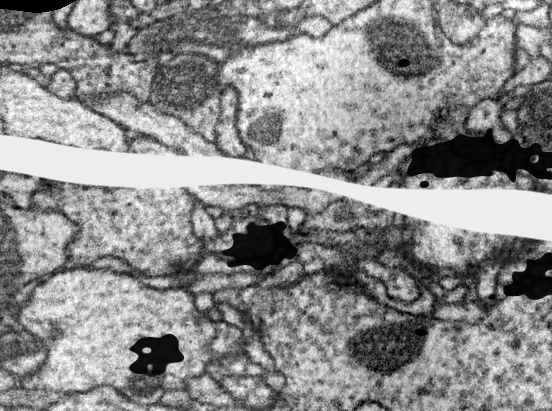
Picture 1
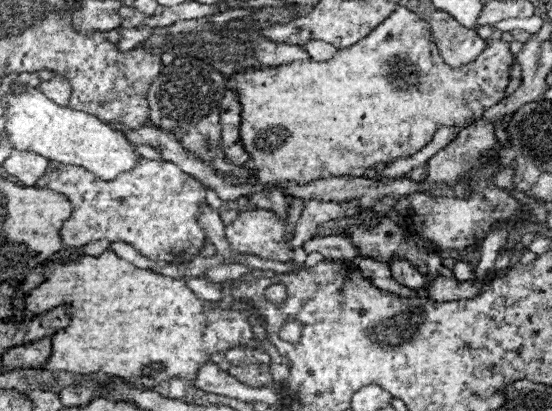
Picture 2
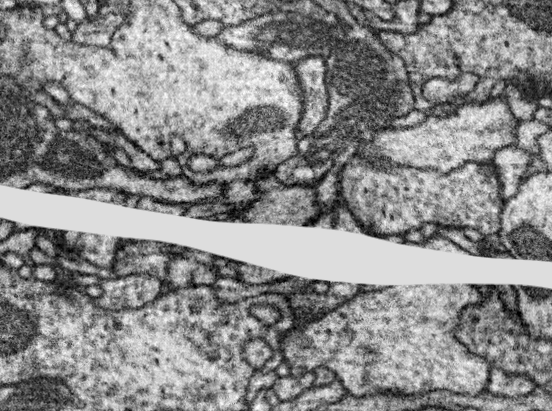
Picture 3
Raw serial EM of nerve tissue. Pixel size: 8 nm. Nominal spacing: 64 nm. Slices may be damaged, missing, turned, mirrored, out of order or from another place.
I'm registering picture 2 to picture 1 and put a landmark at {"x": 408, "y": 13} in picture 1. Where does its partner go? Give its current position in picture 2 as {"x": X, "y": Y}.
{"x": 404, "y": 39}

